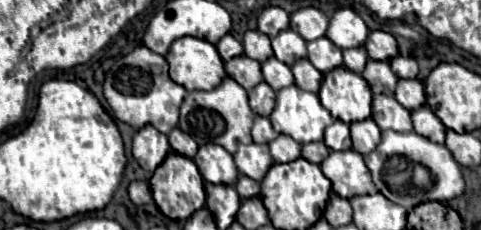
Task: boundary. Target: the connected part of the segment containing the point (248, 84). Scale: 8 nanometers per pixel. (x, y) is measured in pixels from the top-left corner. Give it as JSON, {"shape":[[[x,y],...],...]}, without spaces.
{"shape":[[[238,55],[238,59],[230,59],[224,67],[226,67],[226,75],[230,79],[234,79],[236,83],[240,83],[246,91],[250,91],[252,87],[256,87],[258,83],[264,81],[260,63],[246,55]]]}

